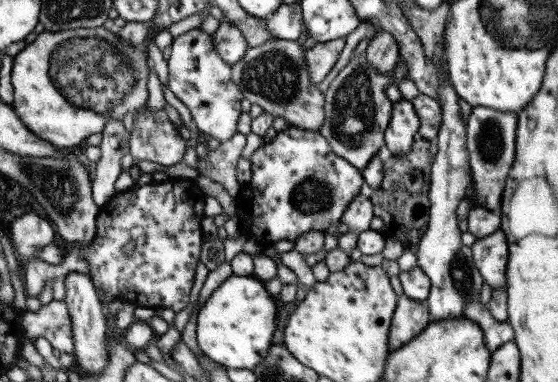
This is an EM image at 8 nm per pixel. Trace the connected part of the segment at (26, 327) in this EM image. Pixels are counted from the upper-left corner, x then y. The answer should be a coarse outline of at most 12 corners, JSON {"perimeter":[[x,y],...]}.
{"perimeter":[[64,301],[21,311],[25,338],[43,336],[72,352],[71,319]]}

